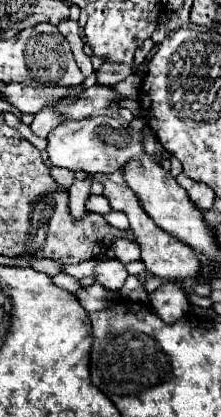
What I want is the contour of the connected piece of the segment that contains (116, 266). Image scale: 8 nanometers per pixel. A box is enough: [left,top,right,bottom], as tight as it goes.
[95,259,129,289]

